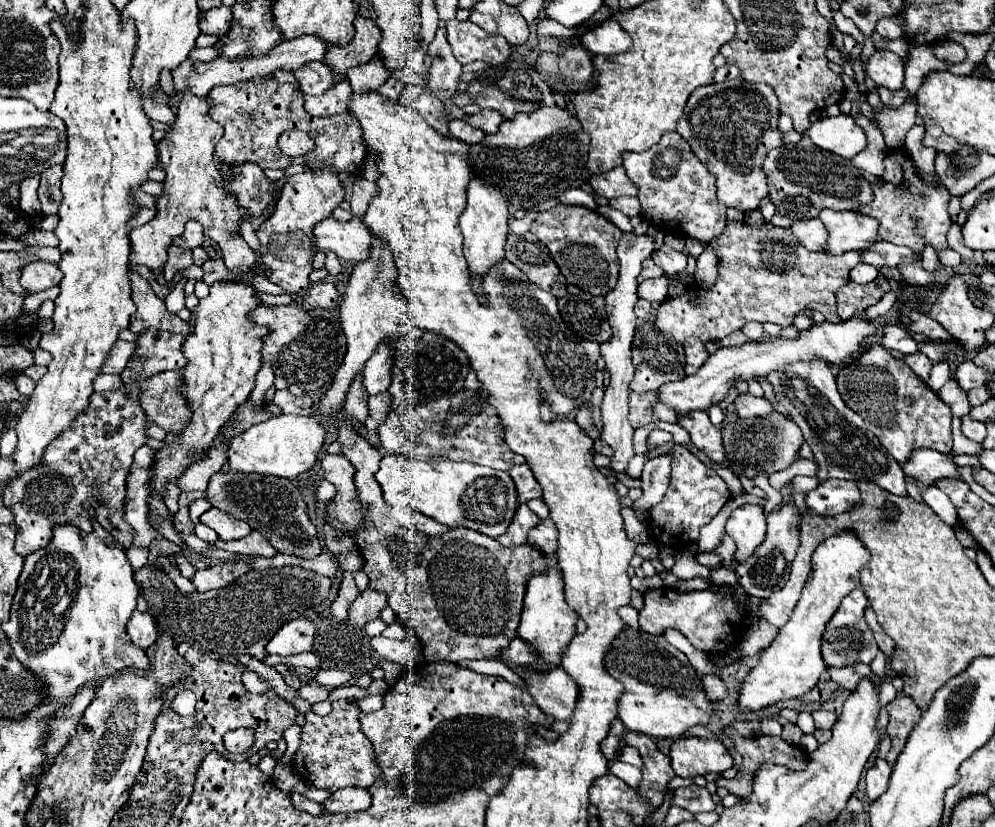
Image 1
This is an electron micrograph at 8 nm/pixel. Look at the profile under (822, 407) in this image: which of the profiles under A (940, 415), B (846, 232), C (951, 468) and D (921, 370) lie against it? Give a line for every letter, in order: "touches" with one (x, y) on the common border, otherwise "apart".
A: touches (865, 423)
B: apart
C: touches (903, 471)
D: apart

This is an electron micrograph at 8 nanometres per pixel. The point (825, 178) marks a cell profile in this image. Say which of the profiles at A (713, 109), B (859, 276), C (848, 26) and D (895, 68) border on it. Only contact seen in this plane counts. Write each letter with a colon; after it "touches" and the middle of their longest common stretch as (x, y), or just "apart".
A: touches (764, 172)
B: apart
C: apart
D: apart

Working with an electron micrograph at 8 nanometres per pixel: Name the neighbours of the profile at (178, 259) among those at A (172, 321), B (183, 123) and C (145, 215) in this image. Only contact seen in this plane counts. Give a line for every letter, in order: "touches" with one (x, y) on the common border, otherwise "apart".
A: apart
B: touches (167, 258)
C: apart

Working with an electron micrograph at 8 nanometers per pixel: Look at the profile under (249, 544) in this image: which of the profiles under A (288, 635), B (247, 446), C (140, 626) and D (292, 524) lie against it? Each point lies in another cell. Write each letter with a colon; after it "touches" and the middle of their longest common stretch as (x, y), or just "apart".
A: apart
B: apart
C: apart
D: touches (266, 539)

